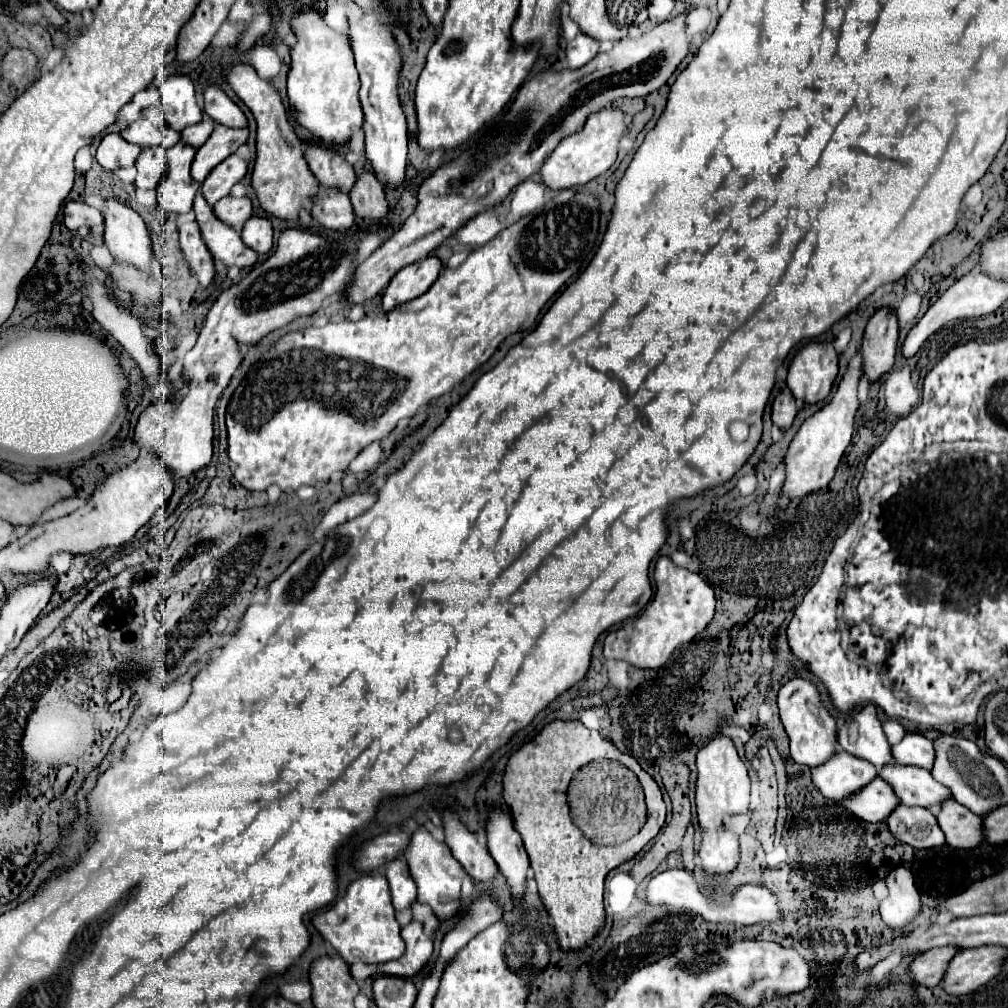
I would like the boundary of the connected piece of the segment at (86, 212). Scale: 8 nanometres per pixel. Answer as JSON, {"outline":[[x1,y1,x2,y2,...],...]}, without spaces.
{"outline":[[69,200,69,202,65,202,63,212,65,212,65,220,63,222,65,222,65,226,71,232,75,232,81,226,101,226,103,224,101,212,97,208,87,206,85,202]]}

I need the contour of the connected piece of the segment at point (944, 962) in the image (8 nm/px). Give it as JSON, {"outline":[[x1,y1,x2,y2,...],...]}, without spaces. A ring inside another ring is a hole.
{"outline":[[943,946,943,948,931,948,927,950,927,954,919,954,909,972,913,974,917,984,923,984,927,988,937,986,943,980,943,972,947,970,951,958,959,952,959,948,955,946]]}

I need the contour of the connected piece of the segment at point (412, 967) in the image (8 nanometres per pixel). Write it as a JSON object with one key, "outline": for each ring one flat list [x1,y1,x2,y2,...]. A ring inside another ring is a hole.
{"outline":[[411,922,411,924,403,926,401,936,405,940,405,954,397,960,379,964,377,966,379,974,411,978,429,962,429,958,433,954,433,942,423,934,421,922]]}

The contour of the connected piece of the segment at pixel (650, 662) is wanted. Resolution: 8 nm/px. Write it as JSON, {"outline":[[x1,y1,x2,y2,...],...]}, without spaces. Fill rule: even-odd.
{"outline":[[661,556,655,564,653,572,657,592,655,598,647,604,647,608,629,620,619,630,613,630,605,638,603,654,609,660,625,660,637,668,655,670,667,662,677,646,683,642,691,642,695,634,699,634,713,620,715,614,715,594,713,588,695,572,679,568,671,562,671,558]]}

